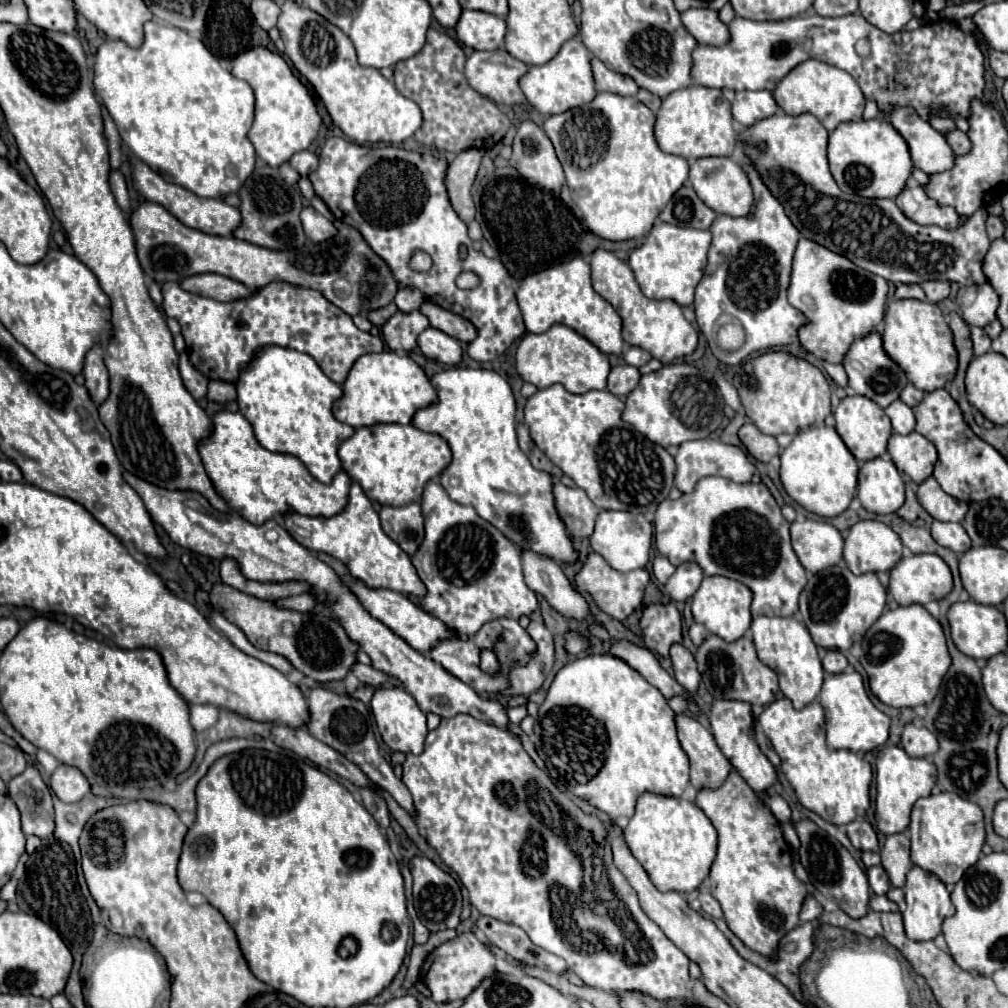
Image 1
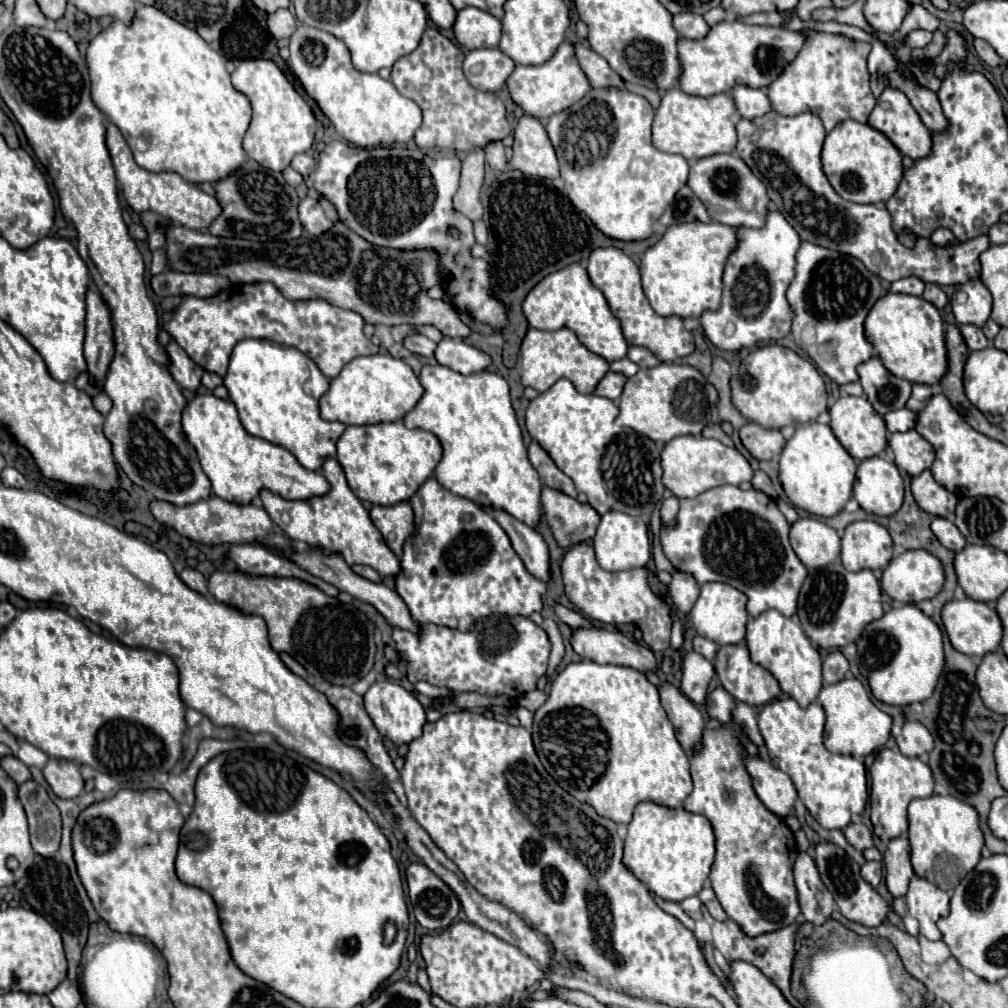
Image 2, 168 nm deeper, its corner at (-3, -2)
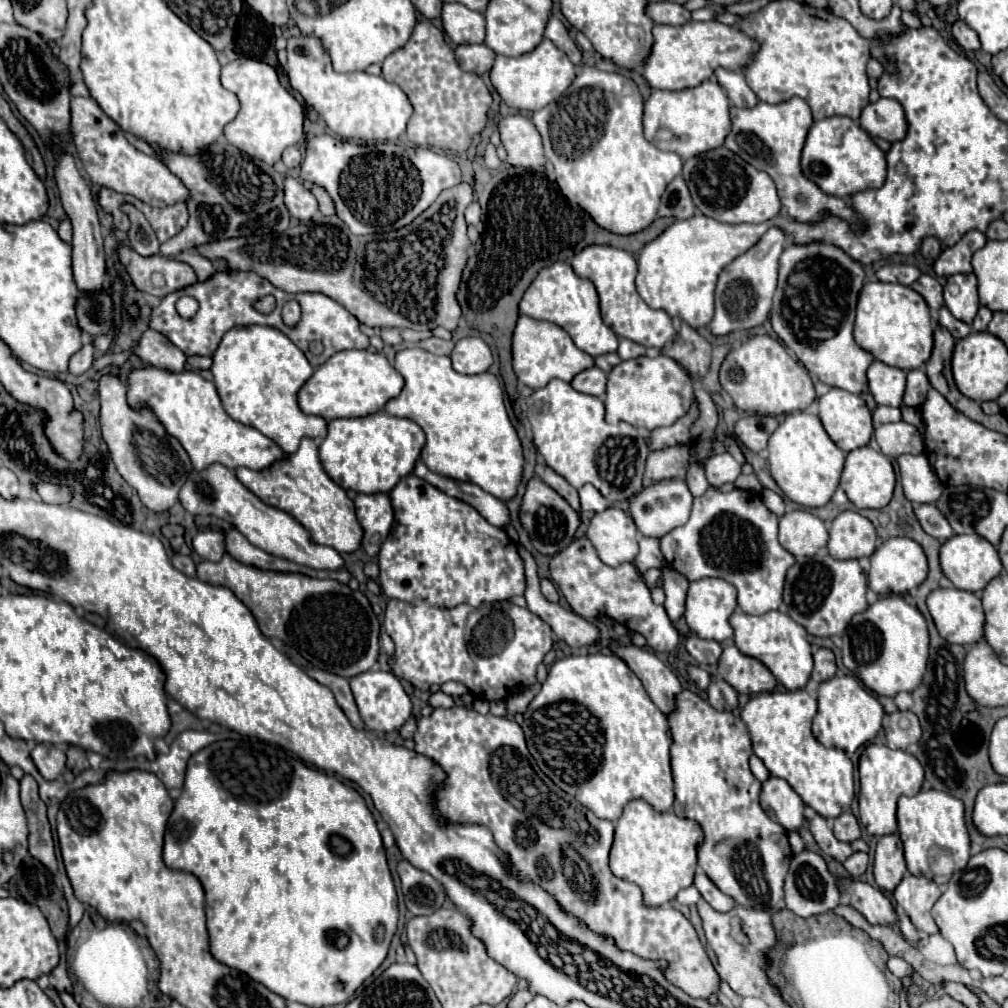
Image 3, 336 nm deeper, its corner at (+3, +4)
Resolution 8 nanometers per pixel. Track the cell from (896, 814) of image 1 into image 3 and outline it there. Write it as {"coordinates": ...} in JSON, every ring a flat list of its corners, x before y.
{"coordinates":[[868,745,860,755,860,823,866,827,868,835,892,835,898,831,896,825,896,801,902,795,916,795,924,781,924,771,918,759,906,751,890,749,886,745]]}

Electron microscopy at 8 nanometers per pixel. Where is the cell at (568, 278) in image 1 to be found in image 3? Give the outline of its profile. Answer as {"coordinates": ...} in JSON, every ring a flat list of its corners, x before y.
{"coordinates":[[554,263,538,273,538,277,526,289,526,295,520,301,520,313,560,325,572,337,574,345,592,357,614,353,618,349,616,333,606,327,600,317,598,293,594,283,578,277,568,263]]}

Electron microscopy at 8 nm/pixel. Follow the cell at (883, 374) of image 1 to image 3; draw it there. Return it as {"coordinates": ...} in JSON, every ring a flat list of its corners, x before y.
{"coordinates":[[874,361,868,369,868,385,878,405,902,407,902,395,906,389,906,371,890,367,882,361]]}

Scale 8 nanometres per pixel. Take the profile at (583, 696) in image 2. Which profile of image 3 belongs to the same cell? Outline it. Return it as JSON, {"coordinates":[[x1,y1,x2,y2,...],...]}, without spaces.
{"coordinates":[[584,653,568,655,548,671,540,693,524,711,522,723,528,751,562,791,574,795,578,803,590,809,596,817,618,821,622,809,632,799,648,801,656,811,664,813,674,803,674,781,670,773,670,727,666,715,650,701,640,679,616,655]]}

